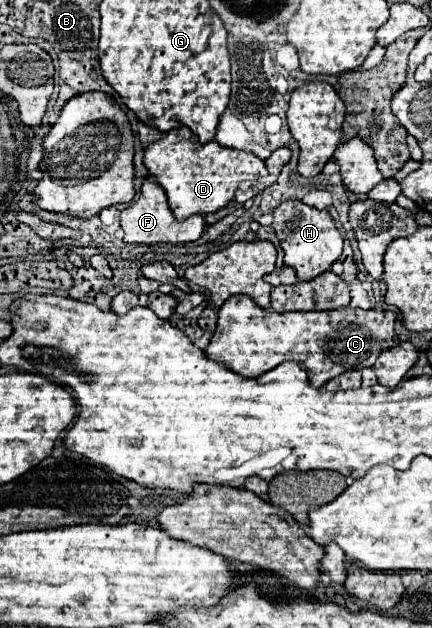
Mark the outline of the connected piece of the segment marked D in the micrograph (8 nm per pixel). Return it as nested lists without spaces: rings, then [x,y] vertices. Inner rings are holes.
[[[175,128],[163,134],[161,140],[149,144],[145,148],[145,166],[157,184],[163,186],[169,206],[177,220],[187,220],[193,214],[211,214],[219,208],[227,206],[239,182],[251,180],[255,182],[261,176],[267,176],[265,162],[245,150],[233,150],[219,146],[219,142],[211,140],[201,144],[195,134],[187,128]]]

